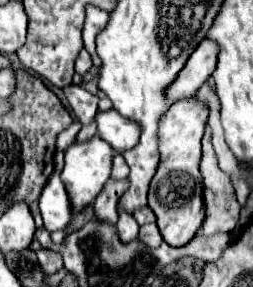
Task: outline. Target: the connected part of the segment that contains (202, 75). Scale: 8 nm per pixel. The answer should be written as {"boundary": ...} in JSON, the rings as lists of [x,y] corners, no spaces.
{"boundary":[[[206,38],[192,52],[186,66],[182,68],[182,72],[178,74],[178,78],[166,92],[168,100],[174,102],[174,100],[194,96],[198,92],[198,88],[212,76],[212,72],[216,68],[216,60],[218,60],[218,44],[214,40]]]}

